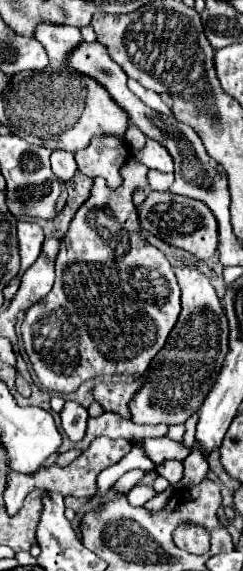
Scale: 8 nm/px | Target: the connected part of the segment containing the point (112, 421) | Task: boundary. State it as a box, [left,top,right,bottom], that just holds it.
[61,412,167,452]

